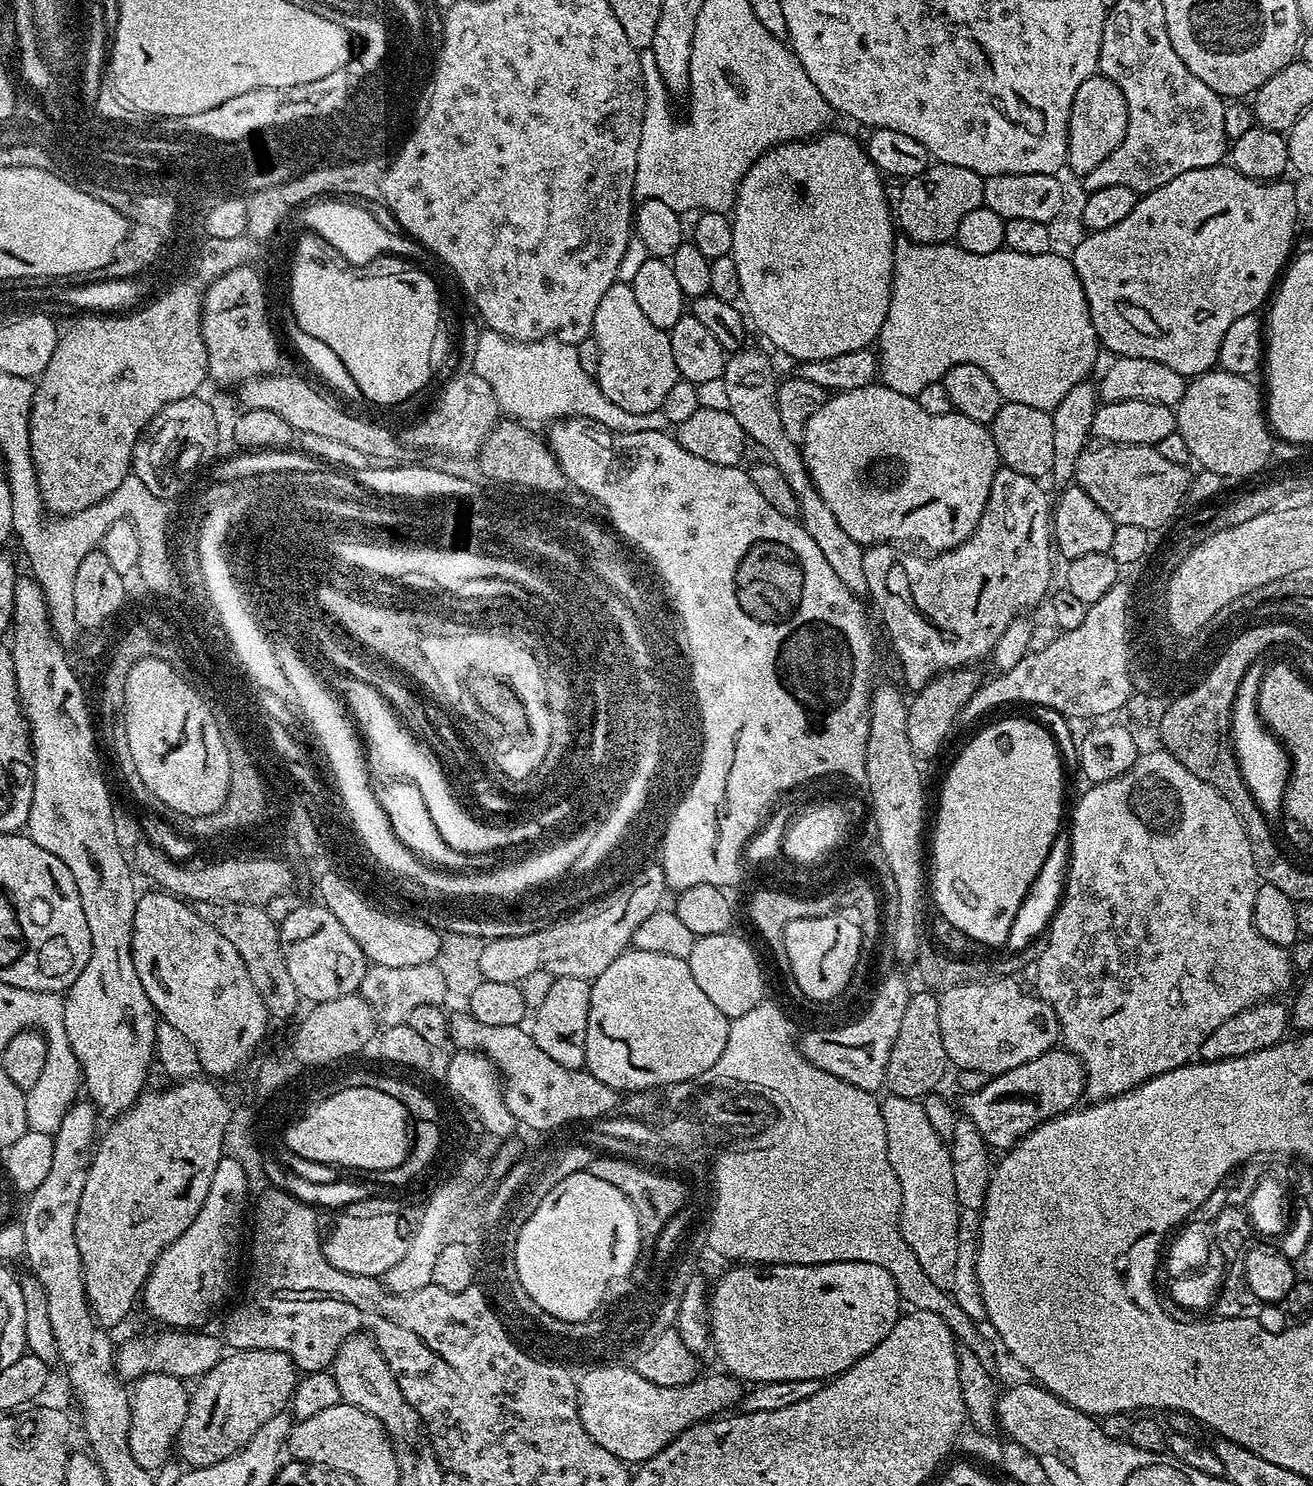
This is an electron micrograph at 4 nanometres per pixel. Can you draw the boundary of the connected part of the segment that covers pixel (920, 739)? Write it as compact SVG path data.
M972 666L953 668L951 672L933 678L913 695L916 697L908 704L906 734L910 738L910 750L914 750L917 761L932 760L943 750L952 732L952 723L955 725L959 721L962 706L966 706L970 696L982 683L982 676L976 670Z

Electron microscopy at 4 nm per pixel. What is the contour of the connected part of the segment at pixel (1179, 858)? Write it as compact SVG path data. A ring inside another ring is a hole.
M1157 750L1137 755L1134 766L1110 782L1102 782L1085 787L1076 809L1072 812L1071 856L1068 876L1064 883L1063 896L1052 916L1046 931L1048 945L1042 950L1040 959L1034 965L1036 971L1035 995L1054 1010L1060 1023L1060 1040L1067 1051L1073 1052L1084 1067L1084 1091L1089 1101L1110 1100L1140 1087L1158 1074L1166 1074L1178 1066L1189 1063L1199 1053L1207 1036L1214 1030L1247 1008L1271 1001L1275 992L1291 989L1293 957L1289 949L1266 942L1254 926L1254 898L1258 887L1258 877L1254 866L1254 854L1250 854L1248 832L1238 822L1238 814L1230 807L1230 802L1214 790L1198 774L1190 774L1178 758L1169 752Z

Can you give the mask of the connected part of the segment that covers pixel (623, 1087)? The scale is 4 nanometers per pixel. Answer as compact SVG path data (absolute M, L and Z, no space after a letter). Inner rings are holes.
M629 950L614 958L591 985L584 1068L594 1074L598 1082L606 1082L606 1086L621 1094L647 1093L652 1090L648 1088L663 1089L694 1078L718 1062L726 1046L730 1020L702 994L698 982L694 982L694 974L690 974L687 960L670 958L661 952Z

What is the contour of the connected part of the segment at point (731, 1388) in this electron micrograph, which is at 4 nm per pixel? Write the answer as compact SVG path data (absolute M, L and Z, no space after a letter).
M597 1363L597 1368L592 1368L578 1380L578 1395L580 1397L580 1417L582 1426L602 1450L610 1450L618 1459L629 1466L639 1466L645 1460L654 1458L668 1444L673 1444L690 1426L702 1420L713 1419L717 1414L727 1413L741 1403L741 1381L731 1374L724 1376L704 1376L675 1388L674 1386L654 1386L642 1374L638 1374L635 1367L624 1364Z

